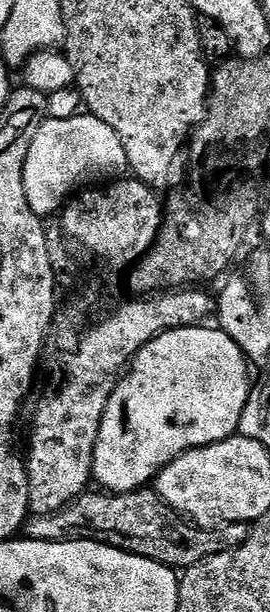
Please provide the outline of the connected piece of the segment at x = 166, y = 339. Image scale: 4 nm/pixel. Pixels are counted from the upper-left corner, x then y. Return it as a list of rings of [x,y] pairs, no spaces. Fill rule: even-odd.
[[[191,325],[185,329],[168,329],[164,333],[159,333],[150,343],[146,343],[146,347],[142,347],[142,351],[138,351],[138,355],[132,360],[131,365],[128,366],[124,376],[121,377],[118,383],[118,387],[114,391],[114,395],[110,395],[110,403],[106,407],[106,415],[102,419],[102,427],[98,431],[98,443],[94,451],[92,475],[95,484],[101,490],[110,493],[135,493],[138,489],[151,486],[155,482],[156,476],[169,463],[181,457],[186,451],[225,441],[226,438],[233,436],[239,430],[236,429],[239,425],[241,428],[244,421],[244,408],[248,402],[248,394],[254,388],[254,382],[248,378],[248,365],[250,365],[250,361],[241,351],[240,345],[234,343],[234,339],[230,339],[230,335],[225,333],[223,329],[219,327],[208,328]]]

